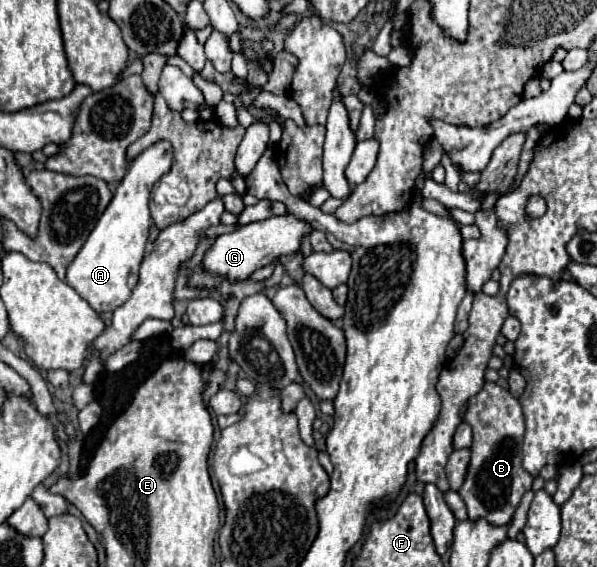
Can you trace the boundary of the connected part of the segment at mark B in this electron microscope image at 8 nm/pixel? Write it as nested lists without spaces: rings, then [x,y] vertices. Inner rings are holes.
[[[486,382],[484,388],[468,400],[464,420],[472,426],[474,442],[470,446],[470,466],[458,492],[466,502],[468,518],[486,518],[494,526],[504,526],[512,520],[522,496],[532,486],[532,476],[522,468],[524,416],[520,402],[506,388]]]

